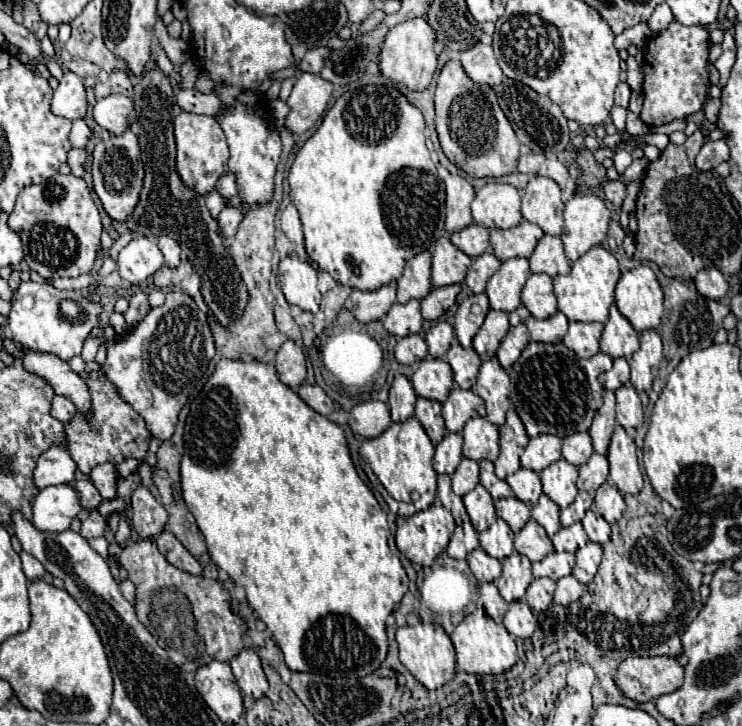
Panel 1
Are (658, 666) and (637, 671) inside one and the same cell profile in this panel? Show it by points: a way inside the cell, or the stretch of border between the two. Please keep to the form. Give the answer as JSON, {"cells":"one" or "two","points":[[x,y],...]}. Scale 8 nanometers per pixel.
{"cells":"one","points":[[655,661]]}

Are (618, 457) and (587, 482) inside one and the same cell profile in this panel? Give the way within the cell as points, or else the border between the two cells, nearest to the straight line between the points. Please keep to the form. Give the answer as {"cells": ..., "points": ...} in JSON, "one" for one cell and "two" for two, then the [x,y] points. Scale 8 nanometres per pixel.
{"cells":"two","points":[[606,455],[610,471],[610,474],[608,474],[608,482]]}

